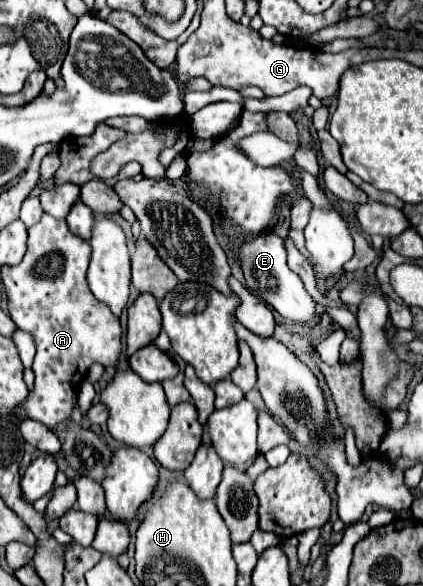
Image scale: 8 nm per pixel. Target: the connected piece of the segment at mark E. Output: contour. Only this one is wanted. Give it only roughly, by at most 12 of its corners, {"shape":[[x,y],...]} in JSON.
{"shape":[[283,239],[245,241],[245,285],[281,317],[317,325],[317,303],[287,267]]}

